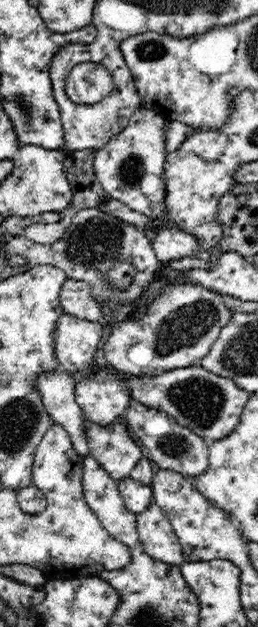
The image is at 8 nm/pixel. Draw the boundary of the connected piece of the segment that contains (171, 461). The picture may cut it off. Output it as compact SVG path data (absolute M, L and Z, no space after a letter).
M130 405L126 410L126 423L131 435L135 435L148 450L146 457L152 459L160 469L176 472L190 479L201 476L209 468L208 448L209 442L196 433L188 431L185 426L178 424L177 420L158 409L147 408L146 405Z

